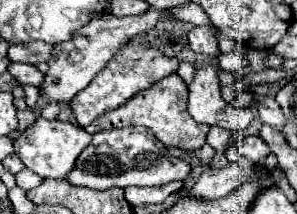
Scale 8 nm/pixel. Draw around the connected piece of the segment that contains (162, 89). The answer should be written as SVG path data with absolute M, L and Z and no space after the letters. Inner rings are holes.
M171 73L163 79L159 79L157 83L153 83L151 87L139 91L127 103L123 103L119 109L105 111L89 127L85 127L85 131L95 133L95 131L103 131L103 129L109 131L113 127L129 127L129 125L149 127L161 143L165 143L169 147L189 149L189 151L201 149L205 145L205 137L209 133L209 125L197 123L197 121L193 121L193 117L189 117L189 111L187 111L187 83L177 73Z

